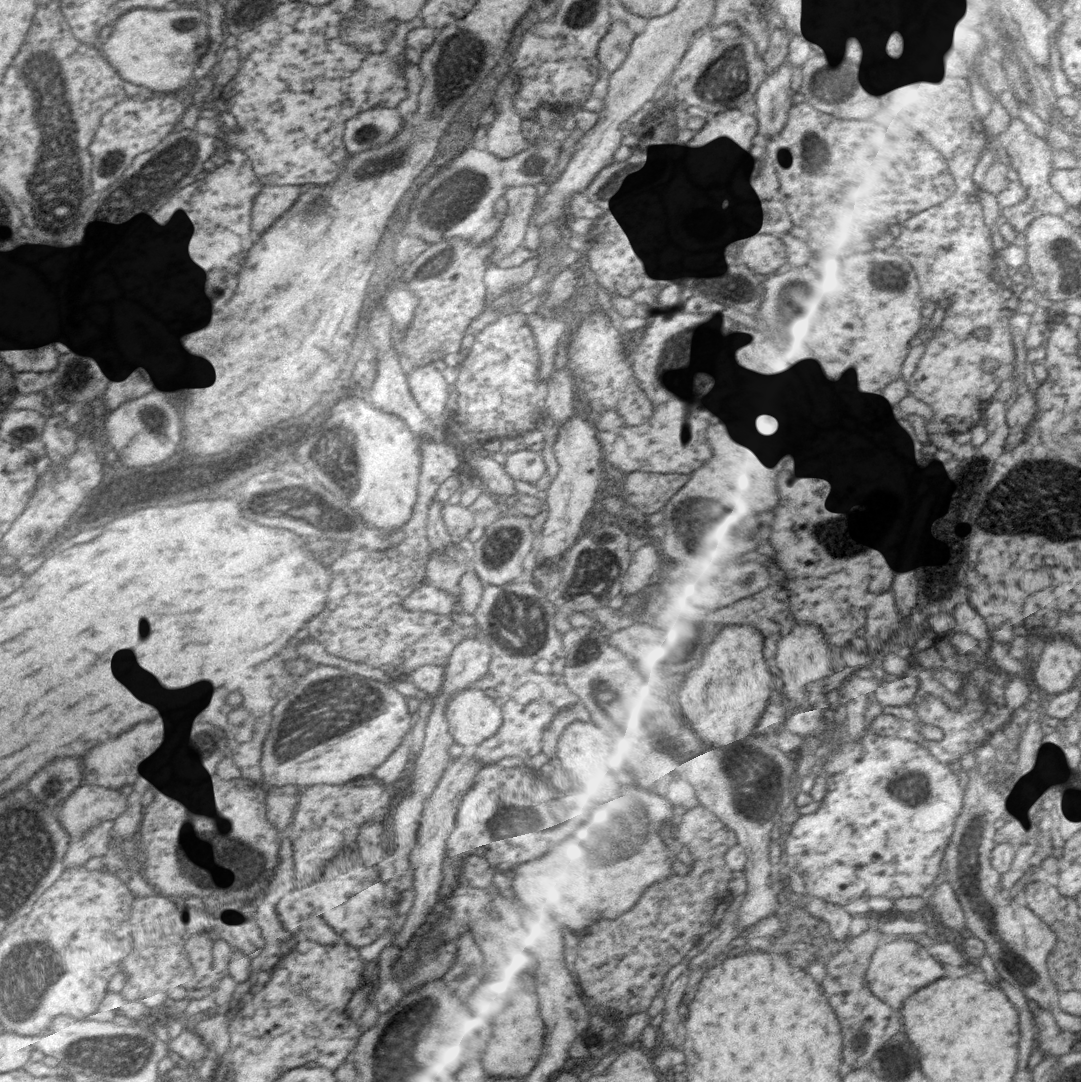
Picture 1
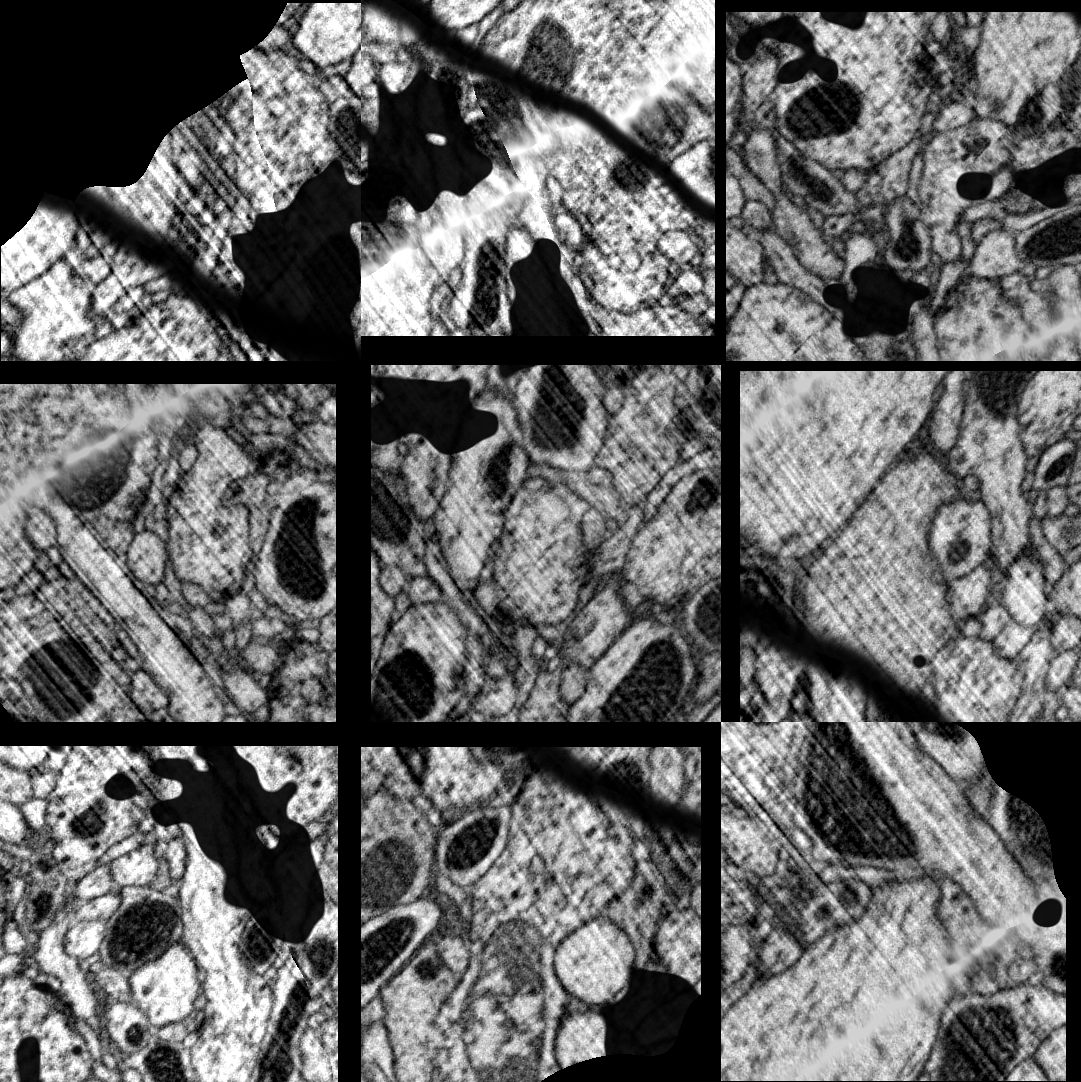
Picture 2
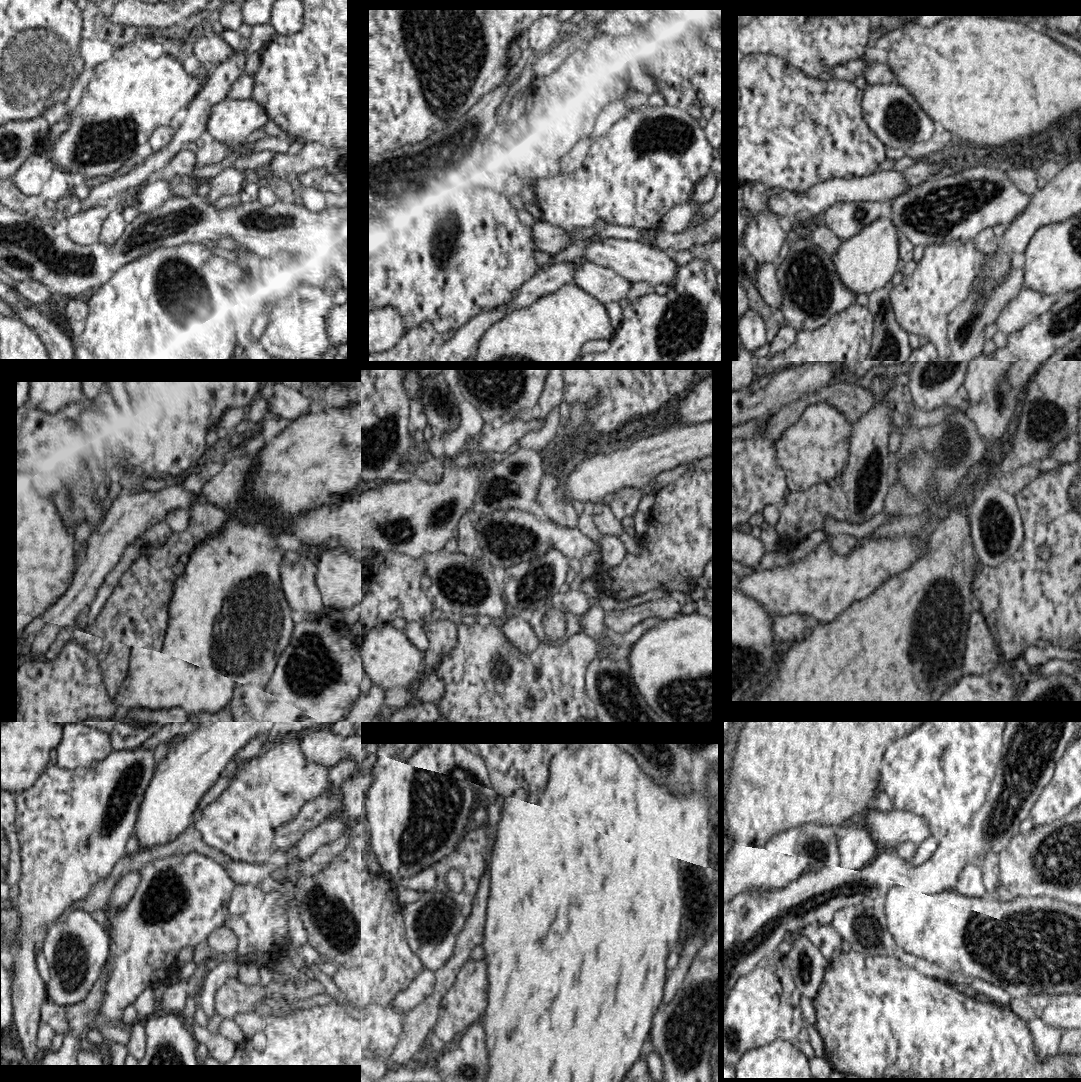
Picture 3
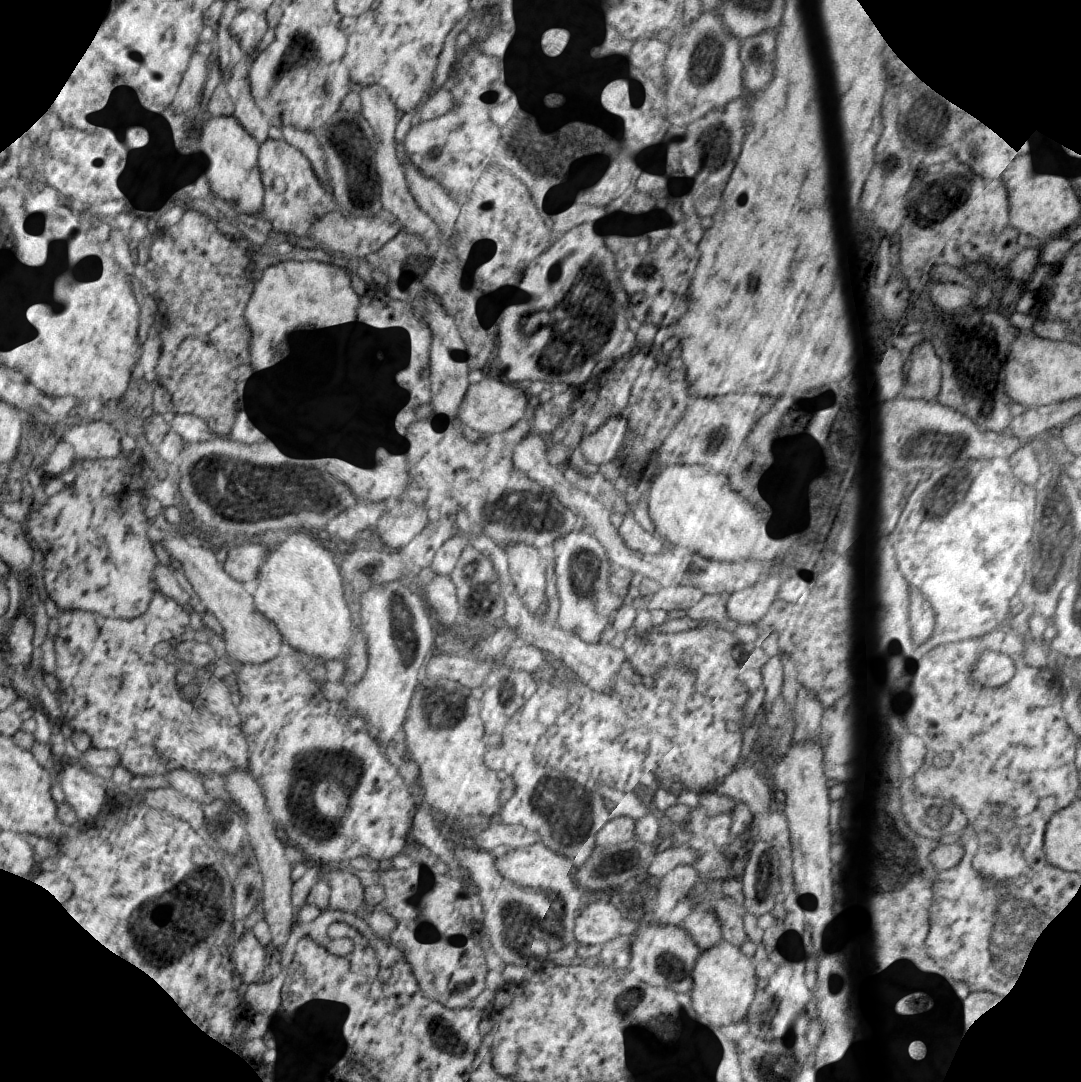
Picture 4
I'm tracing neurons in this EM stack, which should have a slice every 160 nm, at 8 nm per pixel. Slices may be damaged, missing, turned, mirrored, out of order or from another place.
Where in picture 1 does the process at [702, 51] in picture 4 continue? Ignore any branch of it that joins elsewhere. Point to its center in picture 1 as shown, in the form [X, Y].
[86, 806]

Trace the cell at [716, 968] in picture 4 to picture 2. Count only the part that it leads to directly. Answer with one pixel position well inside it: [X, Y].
[165, 988]

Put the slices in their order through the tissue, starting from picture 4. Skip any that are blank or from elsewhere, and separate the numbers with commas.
4, 1, 3, 2

